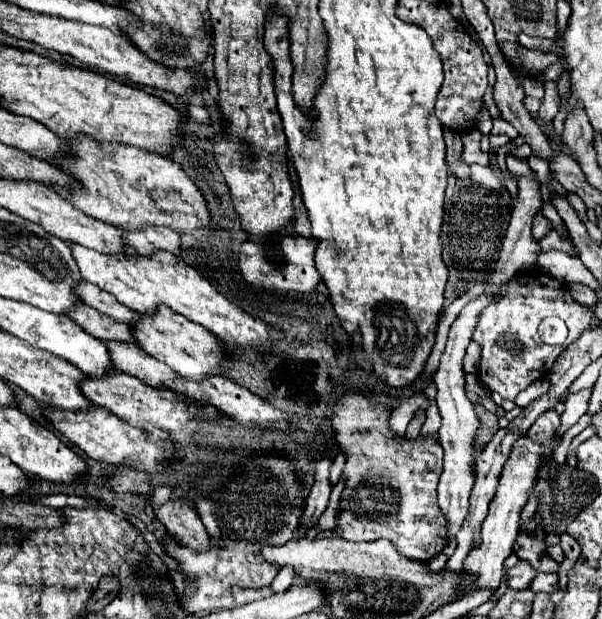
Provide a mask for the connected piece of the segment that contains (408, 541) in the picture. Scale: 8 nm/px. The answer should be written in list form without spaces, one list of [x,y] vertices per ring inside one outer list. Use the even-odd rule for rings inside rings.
[[[345,392],[335,400],[331,428],[345,456],[345,488],[333,532],[353,542],[387,538],[403,556],[427,560],[447,544],[447,520],[437,506],[443,448],[437,434],[419,434],[409,440],[389,428],[391,408],[375,404],[359,392]]]

